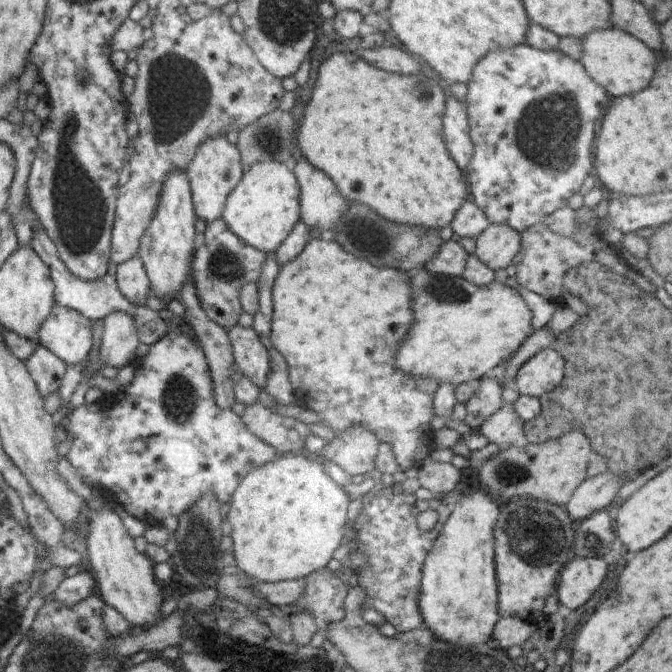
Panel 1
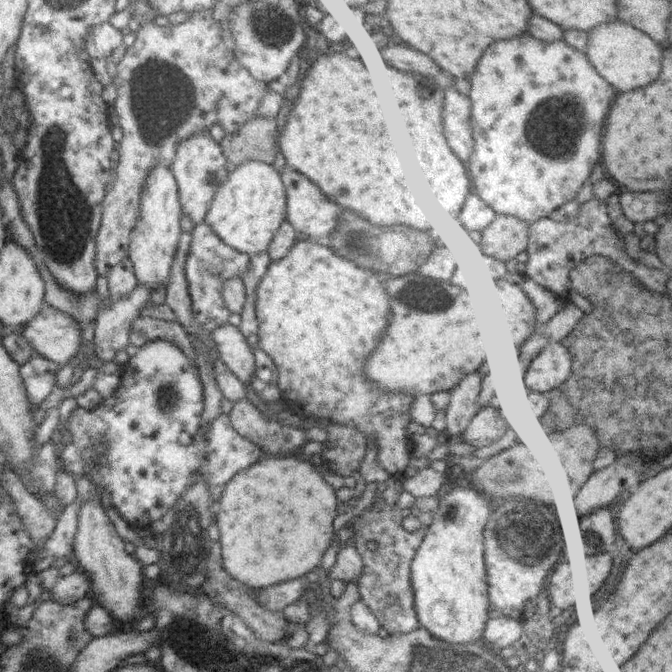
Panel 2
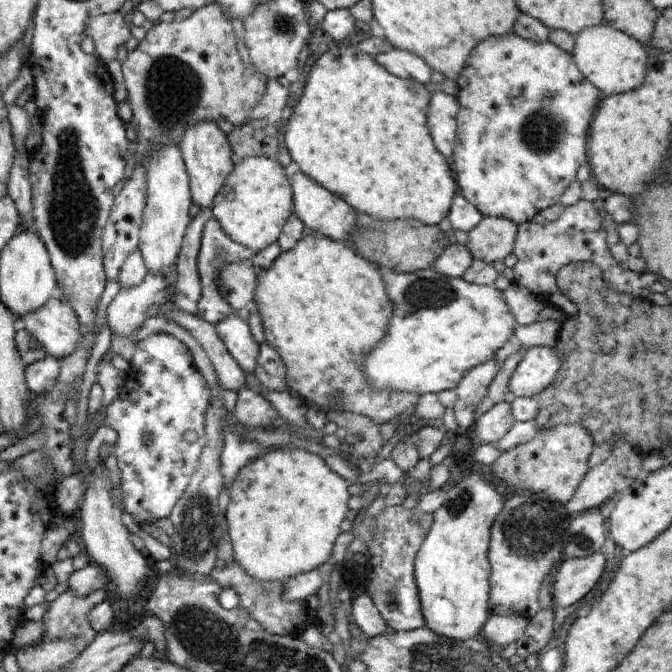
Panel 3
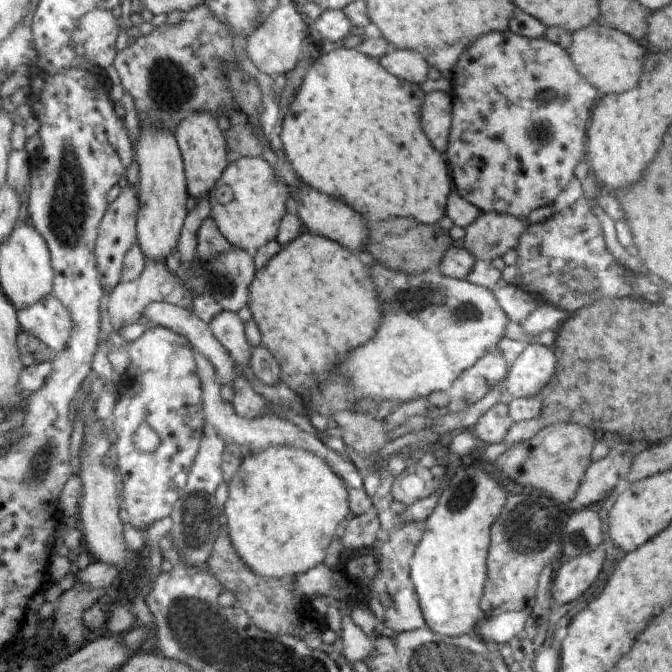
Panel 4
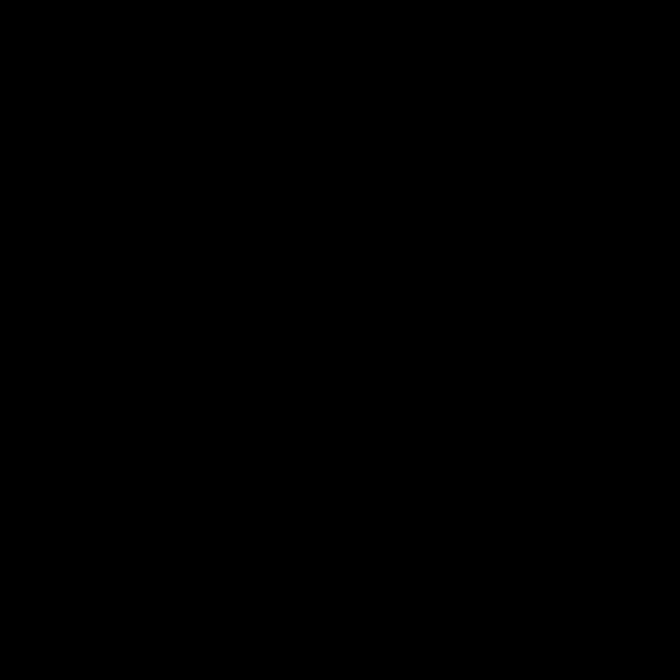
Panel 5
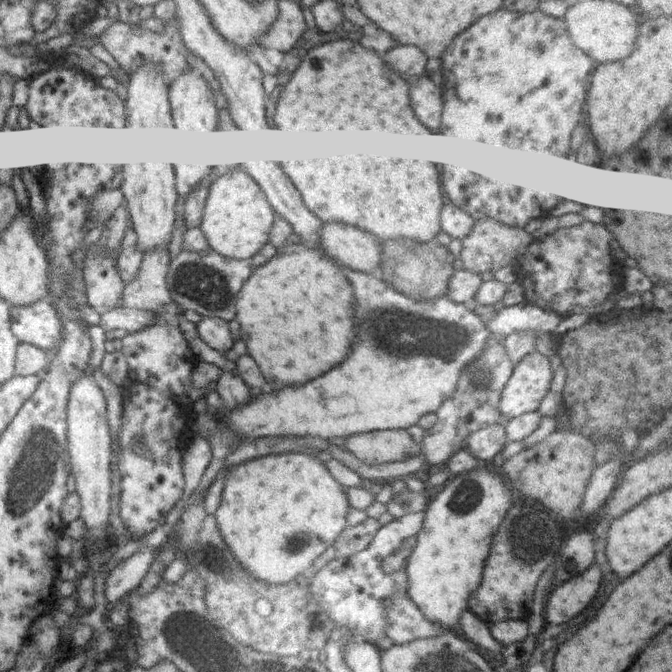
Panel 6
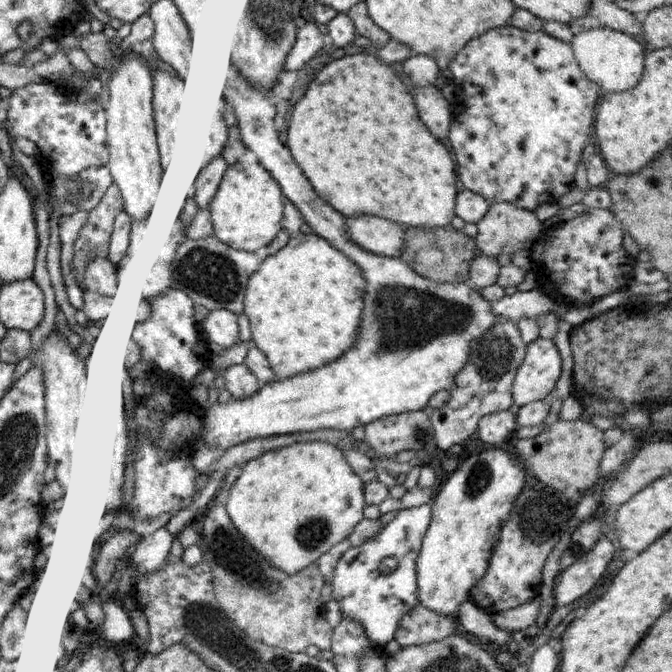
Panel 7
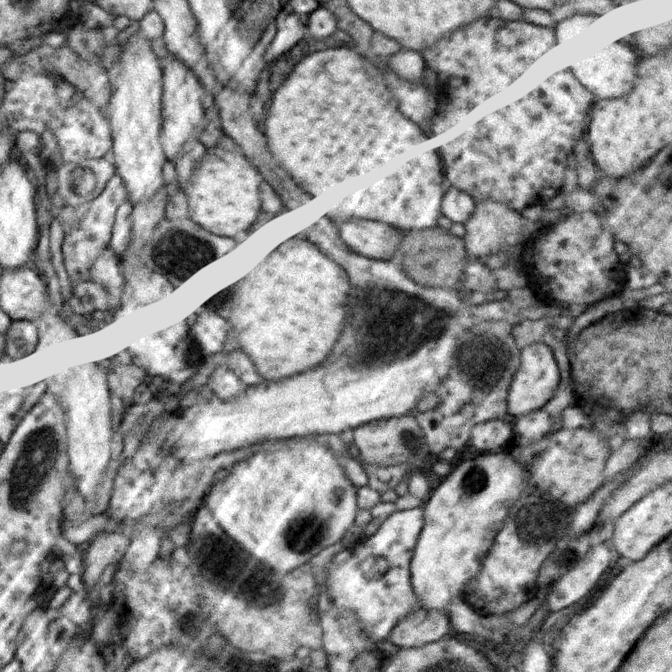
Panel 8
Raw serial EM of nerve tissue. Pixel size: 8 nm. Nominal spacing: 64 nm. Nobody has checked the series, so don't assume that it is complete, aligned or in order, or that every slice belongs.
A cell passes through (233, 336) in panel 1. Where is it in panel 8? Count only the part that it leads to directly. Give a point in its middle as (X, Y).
(209, 332)

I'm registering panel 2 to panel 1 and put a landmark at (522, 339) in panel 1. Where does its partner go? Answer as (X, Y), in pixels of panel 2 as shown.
(534, 334)

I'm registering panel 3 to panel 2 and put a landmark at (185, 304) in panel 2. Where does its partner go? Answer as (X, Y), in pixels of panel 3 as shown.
(195, 300)

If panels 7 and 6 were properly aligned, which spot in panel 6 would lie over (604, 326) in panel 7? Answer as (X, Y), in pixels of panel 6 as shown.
(594, 332)

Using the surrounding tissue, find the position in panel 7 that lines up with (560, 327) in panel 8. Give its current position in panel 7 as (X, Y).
(565, 321)

